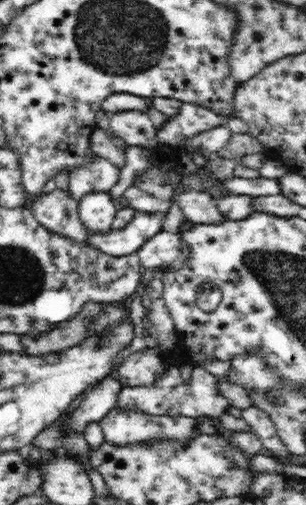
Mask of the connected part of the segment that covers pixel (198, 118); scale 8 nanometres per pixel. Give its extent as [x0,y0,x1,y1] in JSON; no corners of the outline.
[157,103,231,148]

